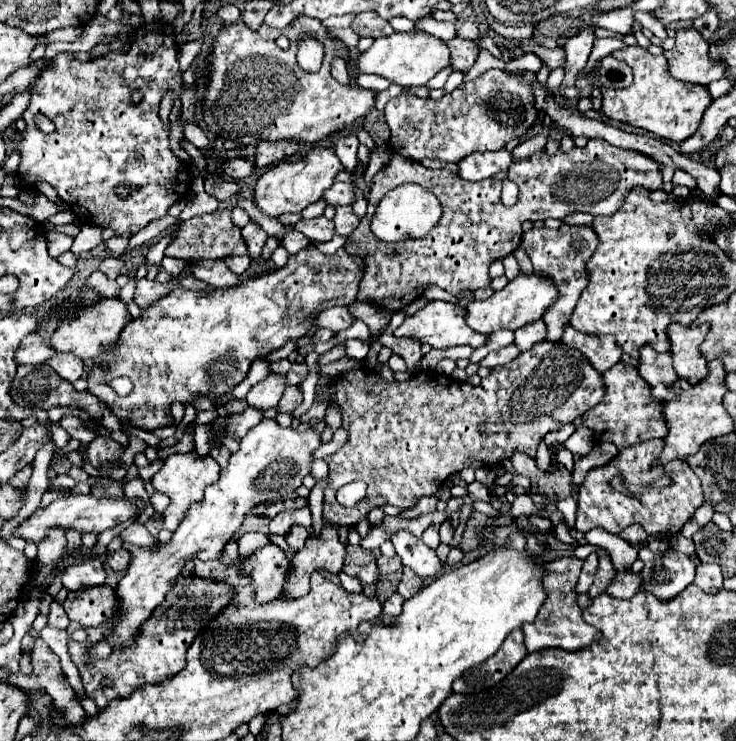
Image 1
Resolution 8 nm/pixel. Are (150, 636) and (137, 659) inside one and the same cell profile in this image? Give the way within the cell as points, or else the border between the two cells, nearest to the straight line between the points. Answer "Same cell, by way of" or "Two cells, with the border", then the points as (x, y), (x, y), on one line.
Same cell, by way of (146, 648)

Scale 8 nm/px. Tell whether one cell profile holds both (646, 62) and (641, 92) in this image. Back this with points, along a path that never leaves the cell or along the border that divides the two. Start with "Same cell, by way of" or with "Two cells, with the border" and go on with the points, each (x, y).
Same cell, by way of (654, 75)

